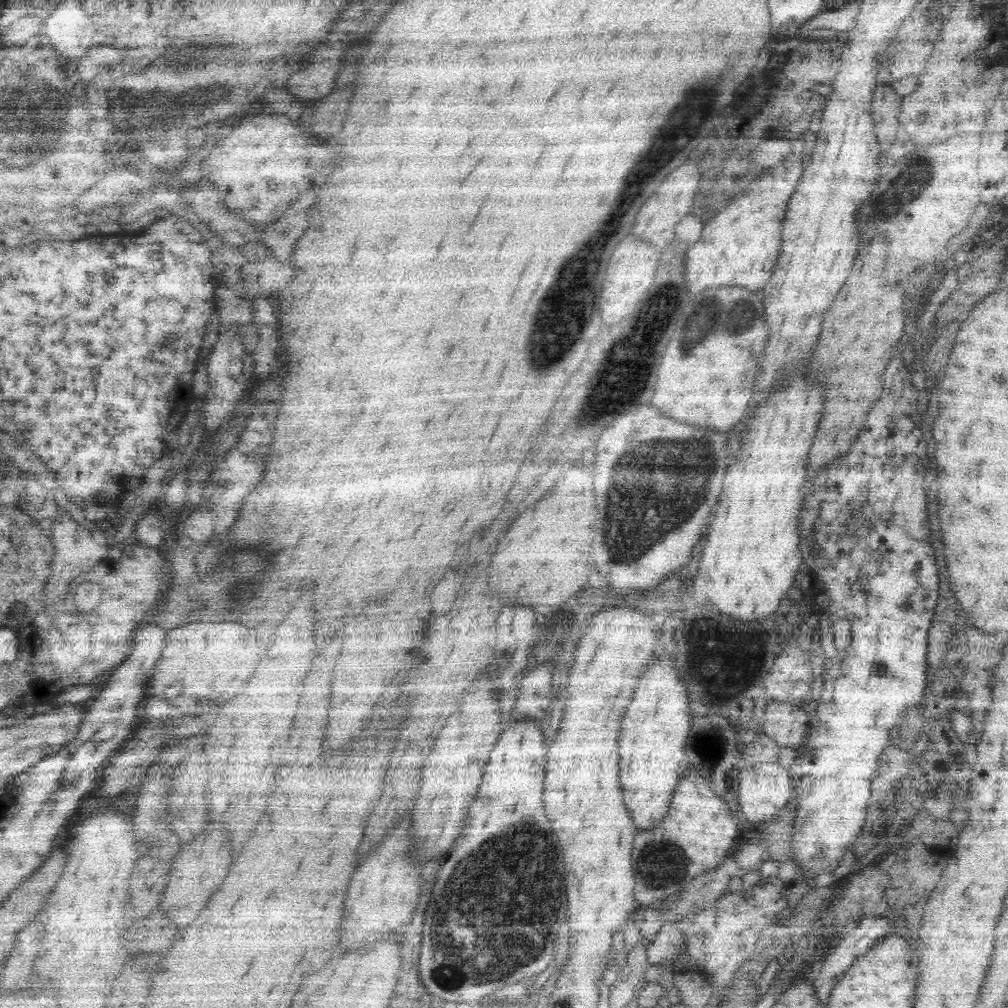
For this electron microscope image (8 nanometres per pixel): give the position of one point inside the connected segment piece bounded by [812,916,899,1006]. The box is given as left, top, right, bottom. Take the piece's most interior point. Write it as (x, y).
(865, 933)

